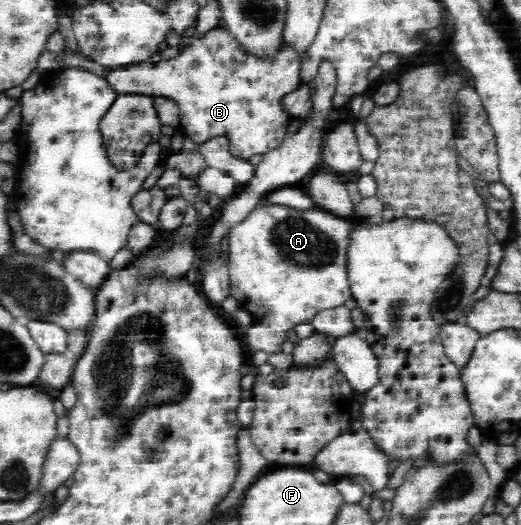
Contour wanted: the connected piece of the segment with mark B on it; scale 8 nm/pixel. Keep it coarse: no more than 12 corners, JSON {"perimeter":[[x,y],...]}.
{"perimeter":[[223,26],[175,58],[105,77],[174,100],[196,148],[279,148],[303,83],[281,38],[255,54]]}

